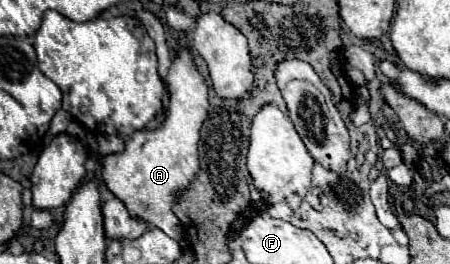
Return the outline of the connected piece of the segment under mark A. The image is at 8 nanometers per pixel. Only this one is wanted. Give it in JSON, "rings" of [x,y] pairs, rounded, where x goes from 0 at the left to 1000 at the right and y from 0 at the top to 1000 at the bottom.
{"rings":[[[396,182],[391,189],[391,220],[382,227],[382,250],[373,265],[369,288],[369,348],[373,348],[373,417],[356,470],[356,485],[342,492],[307,492],[298,500],[284,530],[280,530],[280,568],[267,583],[222,583],[222,614],[227,614],[227,674],[236,689],[236,705],[244,712],[244,727],[267,750],[284,803],[298,826],[320,826],[329,848],[356,864],[360,879],[369,879],[378,902],[404,917],[404,856],[400,833],[382,811],[382,773],[391,765],[391,720],[404,720],[422,697],[422,682],[431,674],[436,644],[440,644],[440,538],[444,538],[444,485],[453,447],[462,447],[462,326],[449,295],[449,280],[436,265],[431,227],[422,212],[422,189]]]}

